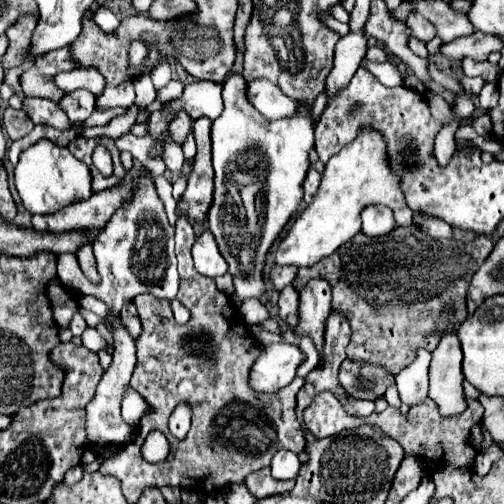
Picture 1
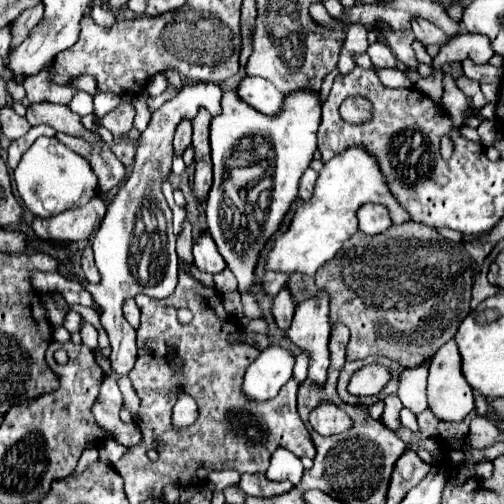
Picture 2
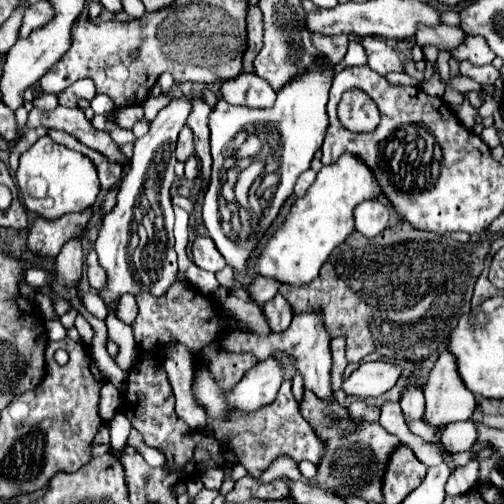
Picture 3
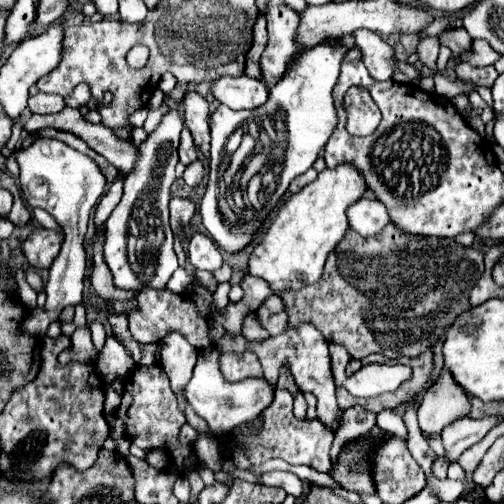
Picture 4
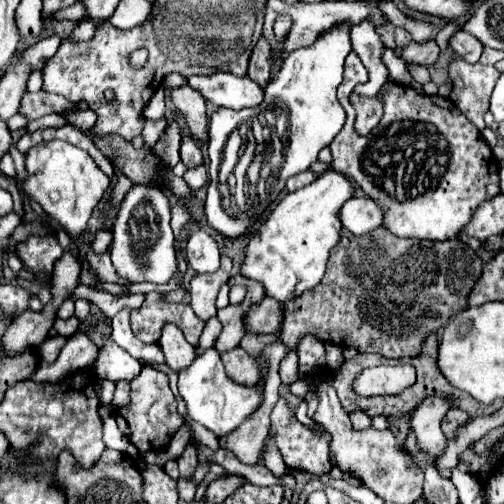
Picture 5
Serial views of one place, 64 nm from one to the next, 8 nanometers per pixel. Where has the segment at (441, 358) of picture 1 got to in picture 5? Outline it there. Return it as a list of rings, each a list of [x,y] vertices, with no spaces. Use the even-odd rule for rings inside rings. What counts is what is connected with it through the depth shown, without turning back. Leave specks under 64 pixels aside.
[[[424,400],[412,414],[410,414],[410,428],[416,436],[416,444],[428,456],[432,456],[432,466],[436,466],[438,458],[442,456],[448,440],[440,428],[444,412],[448,412],[448,400]]]

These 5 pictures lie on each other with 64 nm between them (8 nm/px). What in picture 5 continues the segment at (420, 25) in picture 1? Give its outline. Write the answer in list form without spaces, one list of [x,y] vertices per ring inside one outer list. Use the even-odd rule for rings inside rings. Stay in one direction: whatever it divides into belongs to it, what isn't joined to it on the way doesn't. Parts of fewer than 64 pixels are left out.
[[[458,30],[458,32],[450,38],[450,46],[452,46],[452,50],[454,50],[460,58],[464,58],[464,60],[470,62],[470,64],[476,64],[478,58],[482,56],[482,50],[484,50],[482,42],[480,42],[478,38],[474,38],[472,34],[468,34],[466,30]]]

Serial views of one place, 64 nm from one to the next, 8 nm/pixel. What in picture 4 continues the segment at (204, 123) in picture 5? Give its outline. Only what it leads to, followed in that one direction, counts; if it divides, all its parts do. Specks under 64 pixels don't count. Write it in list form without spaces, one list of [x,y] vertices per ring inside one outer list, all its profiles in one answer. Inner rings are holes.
[[[186,92],[182,98],[184,104],[184,120],[188,130],[194,136],[194,144],[208,156],[210,148],[210,128],[208,128],[208,102],[198,92]]]

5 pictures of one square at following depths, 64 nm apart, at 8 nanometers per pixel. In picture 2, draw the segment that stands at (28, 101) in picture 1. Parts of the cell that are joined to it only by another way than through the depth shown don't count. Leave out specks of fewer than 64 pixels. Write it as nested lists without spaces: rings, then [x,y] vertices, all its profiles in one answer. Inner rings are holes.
[[[52,102],[30,104],[30,108],[26,112],[26,120],[32,126],[48,124],[48,126],[52,126],[58,132],[66,132],[70,136],[84,138],[90,144],[102,142],[102,136],[96,130],[84,128],[82,116],[78,116],[76,112],[72,112],[68,106],[60,106],[60,104],[52,104]]]

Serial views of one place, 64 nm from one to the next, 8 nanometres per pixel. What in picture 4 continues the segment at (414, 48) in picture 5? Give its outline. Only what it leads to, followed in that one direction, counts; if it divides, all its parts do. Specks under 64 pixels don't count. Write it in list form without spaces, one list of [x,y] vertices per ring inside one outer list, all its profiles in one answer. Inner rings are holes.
[[[422,38],[416,46],[416,54],[418,54],[418,60],[428,66],[428,68],[436,68],[436,58],[438,58],[438,48],[440,48],[440,42],[438,38]]]

